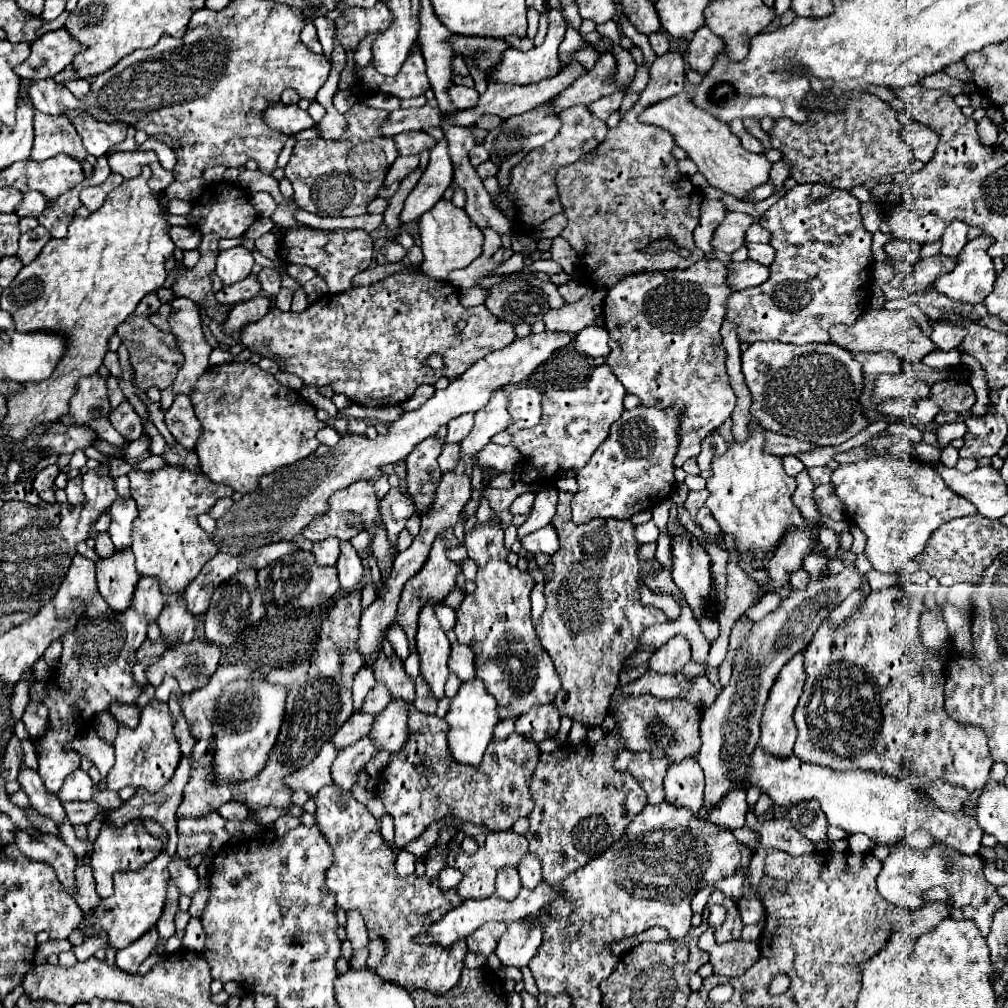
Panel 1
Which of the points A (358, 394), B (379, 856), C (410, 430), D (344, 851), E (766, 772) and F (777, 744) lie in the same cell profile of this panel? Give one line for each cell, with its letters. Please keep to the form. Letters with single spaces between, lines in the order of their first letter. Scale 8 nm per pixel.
A
B D
C
E
F

